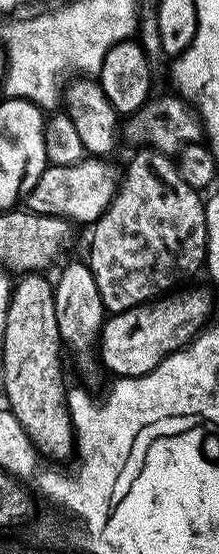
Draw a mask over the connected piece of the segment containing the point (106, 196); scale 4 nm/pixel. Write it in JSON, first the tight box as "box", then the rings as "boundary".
{"box":[24,158,119,226],"boundary":[[[86,158],[71,166],[50,164],[24,197],[24,207],[35,214],[51,214],[71,220],[77,226],[93,226],[117,196],[119,168],[117,172],[116,166],[109,163],[113,162],[105,158]]]}

